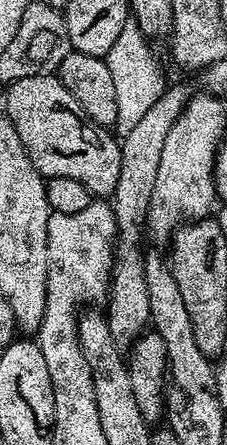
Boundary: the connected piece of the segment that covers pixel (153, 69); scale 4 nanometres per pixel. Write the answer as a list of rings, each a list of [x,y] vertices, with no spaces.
[[[130,22],[123,26],[115,46],[111,46],[111,50],[103,57],[111,70],[111,79],[115,85],[115,99],[119,101],[115,128],[121,134],[130,132],[142,121],[147,110],[155,106],[155,102],[164,94],[167,87],[165,76],[161,73],[161,64],[149,44],[152,44],[150,37],[141,32],[136,22]]]

